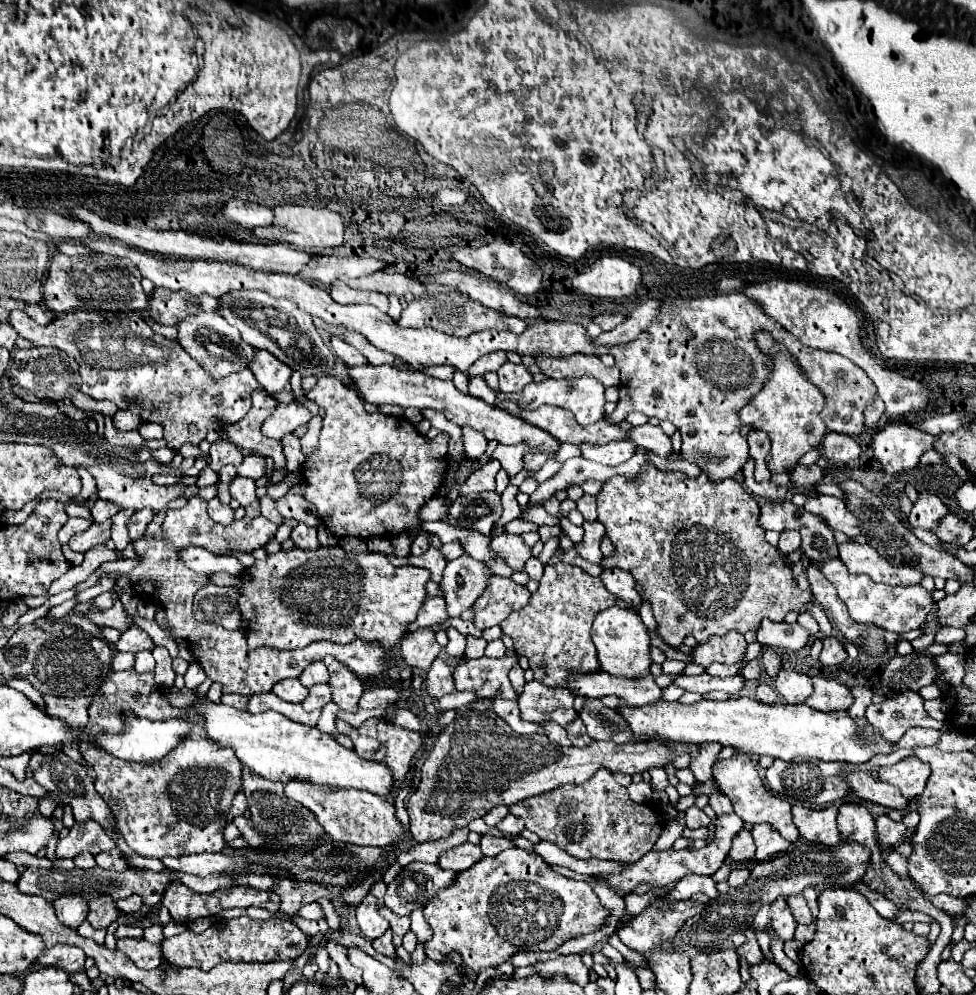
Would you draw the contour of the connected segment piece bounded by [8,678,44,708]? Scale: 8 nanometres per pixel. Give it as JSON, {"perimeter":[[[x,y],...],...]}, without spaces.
{"perimeter":[[[12,678],[12,682],[8,682],[10,688],[16,688],[18,692],[22,692],[26,698],[30,698],[34,704],[38,704],[40,708],[44,708],[44,702],[40,698],[40,694],[26,682],[26,680],[20,680],[20,678]]]}

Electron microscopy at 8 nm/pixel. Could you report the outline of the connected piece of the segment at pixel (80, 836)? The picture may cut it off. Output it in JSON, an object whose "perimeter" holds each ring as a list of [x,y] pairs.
{"perimeter":[[[84,822],[74,824],[66,838],[60,838],[56,844],[56,856],[58,858],[74,858],[80,852],[100,854],[104,850],[112,850],[114,842],[108,838],[108,834],[98,826],[96,822]]]}

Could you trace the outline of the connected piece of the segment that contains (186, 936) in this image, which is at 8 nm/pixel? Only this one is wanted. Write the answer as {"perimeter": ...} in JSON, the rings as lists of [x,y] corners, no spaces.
{"perimeter":[[[248,916],[226,920],[212,924],[206,932],[196,934],[186,928],[182,934],[164,938],[162,952],[164,958],[176,966],[192,966],[210,970],[220,962],[272,962],[272,960],[288,960],[298,958],[308,946],[308,934],[302,932],[296,924],[284,918],[268,918],[268,920],[254,920]]]}

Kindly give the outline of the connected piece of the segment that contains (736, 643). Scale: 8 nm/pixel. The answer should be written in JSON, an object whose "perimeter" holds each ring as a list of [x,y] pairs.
{"perimeter":[[[730,630],[730,634],[710,636],[704,644],[696,644],[690,650],[690,658],[692,658],[692,662],[696,662],[704,668],[714,664],[714,662],[734,664],[744,656],[746,646],[748,644],[746,644],[744,636],[736,630]]]}

